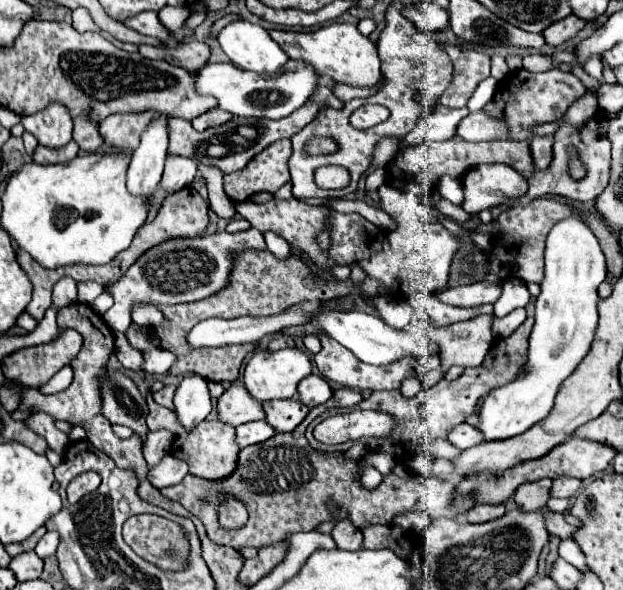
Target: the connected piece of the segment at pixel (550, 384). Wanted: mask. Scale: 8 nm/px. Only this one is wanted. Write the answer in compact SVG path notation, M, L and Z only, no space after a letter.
M565 218L553 226L547 238L547 248L545 248L545 278L541 282L541 294L537 296L535 302L535 326L529 336L529 352L525 358L525 364L521 366L519 376L503 384L499 388L493 388L479 410L479 430L485 434L485 440L503 440L511 438L517 434L523 434L543 418L553 408L553 400L563 384L563 380L577 368L577 364L589 354L589 348L593 344L595 332L597 332L597 288L605 280L607 270L605 270L605 256L601 252L601 246L597 238L591 234L591 230L579 220L579 218Z

